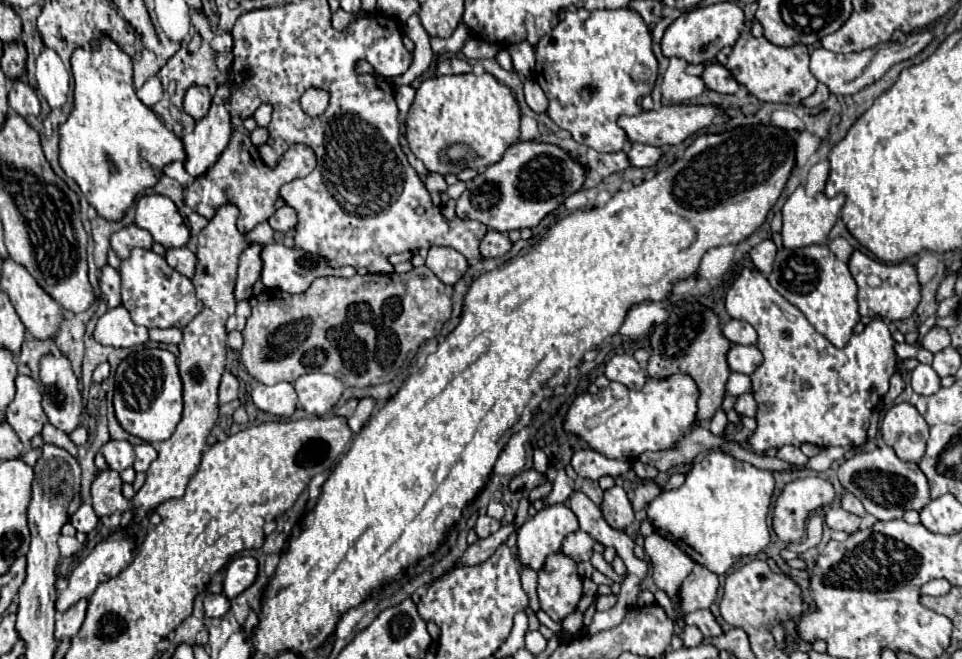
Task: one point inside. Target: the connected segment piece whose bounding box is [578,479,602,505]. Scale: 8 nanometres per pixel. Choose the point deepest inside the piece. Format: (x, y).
(590, 487)

